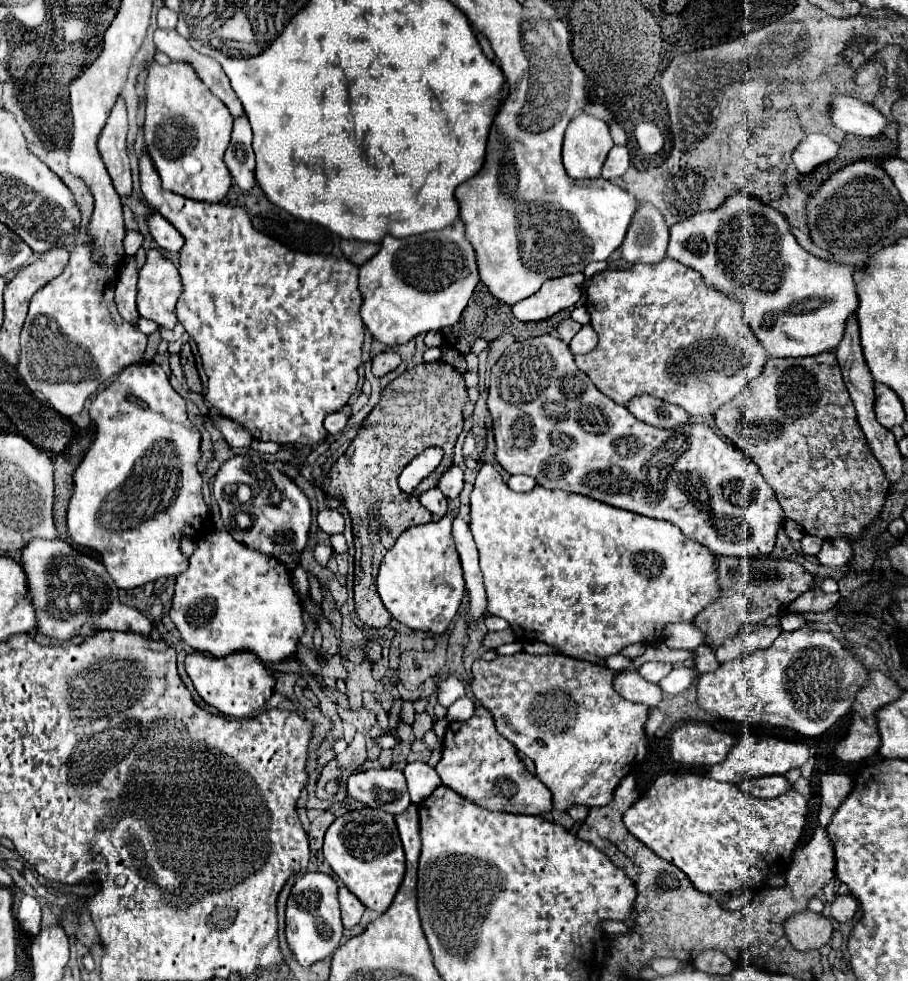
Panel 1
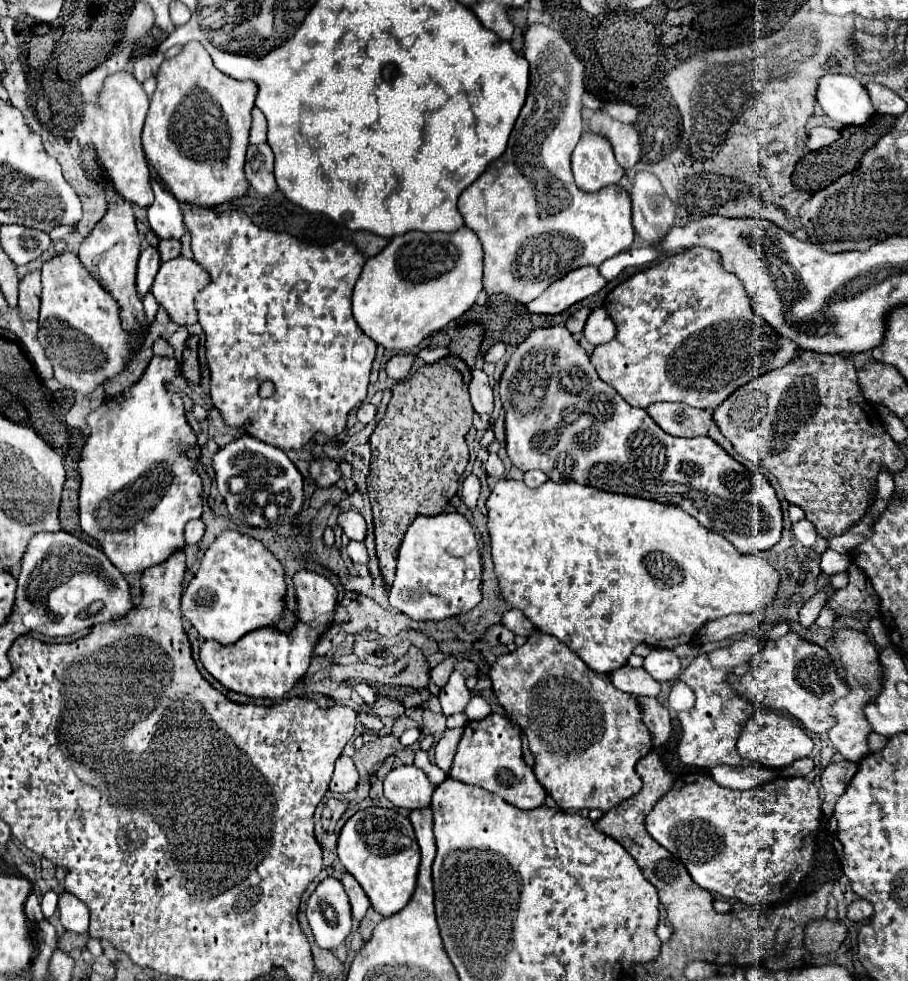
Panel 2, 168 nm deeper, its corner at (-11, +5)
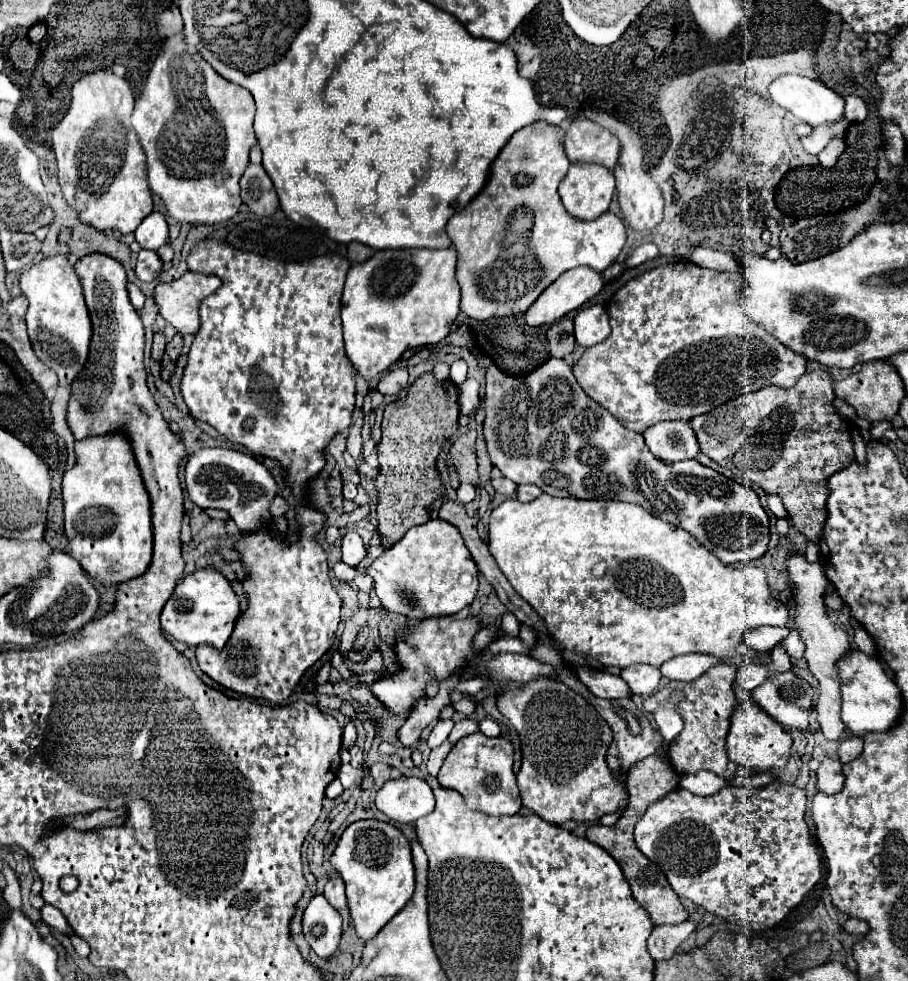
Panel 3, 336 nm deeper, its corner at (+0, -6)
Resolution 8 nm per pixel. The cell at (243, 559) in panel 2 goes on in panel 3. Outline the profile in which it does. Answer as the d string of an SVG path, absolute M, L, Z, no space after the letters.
M203 567L185 575L183 581L175 587L173 595L161 611L161 627L173 639L183 641L187 645L211 643L213 647L223 649L227 639L231 637L235 619L239 615L241 607L237 595L231 589L231 583L213 567Z

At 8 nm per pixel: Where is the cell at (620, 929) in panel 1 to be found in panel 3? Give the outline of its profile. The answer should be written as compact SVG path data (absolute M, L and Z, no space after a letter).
M685 921L681 925L659 925L653 927L649 941L647 941L647 951L655 961L667 961L675 955L677 947L695 931L693 921Z

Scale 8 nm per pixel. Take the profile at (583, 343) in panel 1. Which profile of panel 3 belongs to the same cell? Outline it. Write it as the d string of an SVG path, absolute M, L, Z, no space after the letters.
M591 305L587 309L581 309L575 315L573 323L575 323L575 339L585 349L605 341L611 333L609 313L603 305Z

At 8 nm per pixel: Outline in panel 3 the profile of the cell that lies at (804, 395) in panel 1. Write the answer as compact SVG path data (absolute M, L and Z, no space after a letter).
M811 371L805 373L791 389L779 389L779 387L765 387L755 393L747 393L743 397L737 397L721 407L715 407L713 411L705 415L693 417L689 423L699 439L701 451L711 457L721 467L729 469L739 479L749 479L751 483L759 485L767 493L775 493L783 499L783 505L787 509L787 515L791 523L811 541L819 541L827 509L827 479L835 471L847 467L853 461L853 443L851 443L851 429L853 425L843 421L833 407L833 379L827 371Z

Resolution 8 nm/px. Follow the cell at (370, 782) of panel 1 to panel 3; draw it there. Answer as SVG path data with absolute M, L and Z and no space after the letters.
M401 777L401 779L391 779L383 785L383 789L377 793L377 809L383 811L389 819L397 823L415 823L419 817L429 815L435 807L435 797L427 781L417 779L417 777Z

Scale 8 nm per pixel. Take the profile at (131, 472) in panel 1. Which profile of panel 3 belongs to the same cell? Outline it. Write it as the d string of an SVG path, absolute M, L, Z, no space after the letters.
M119 435L87 437L75 443L77 463L71 471L63 475L63 507L65 507L65 535L69 541L69 555L73 555L87 575L101 585L119 585L133 577L139 577L147 571L153 551L153 529L151 529L151 511L149 495L143 487L139 467L135 465L129 439Z

